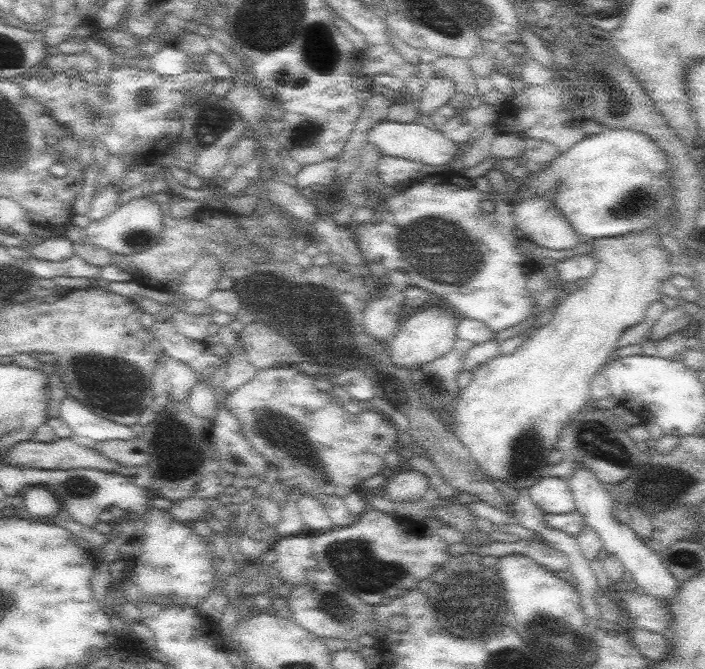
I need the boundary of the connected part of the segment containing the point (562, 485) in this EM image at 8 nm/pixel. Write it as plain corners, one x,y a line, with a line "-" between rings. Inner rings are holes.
546,475
529,492
531,499
544,513
564,514
575,509
572,488
566,479

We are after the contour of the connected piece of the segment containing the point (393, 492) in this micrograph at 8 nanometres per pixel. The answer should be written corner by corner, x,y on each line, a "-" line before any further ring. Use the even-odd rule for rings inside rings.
406,467
395,471
394,475
387,480
384,489
391,496
391,500
396,503
414,502
429,497
431,484
426,474

